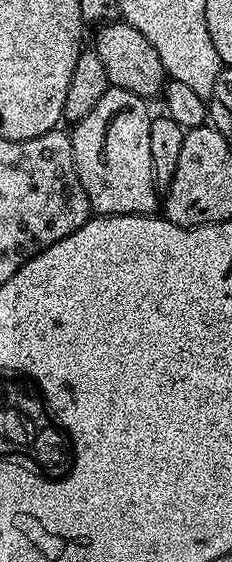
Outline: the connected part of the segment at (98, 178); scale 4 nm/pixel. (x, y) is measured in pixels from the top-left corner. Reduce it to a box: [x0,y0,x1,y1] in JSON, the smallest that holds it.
[70,88,160,215]

